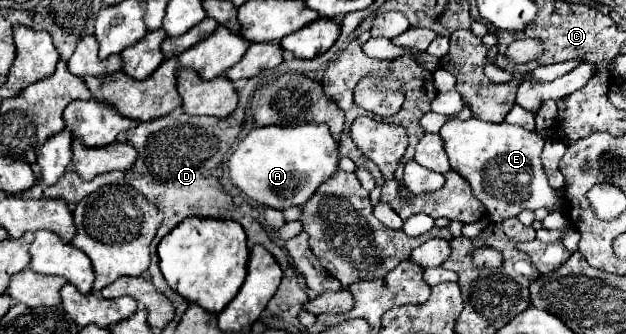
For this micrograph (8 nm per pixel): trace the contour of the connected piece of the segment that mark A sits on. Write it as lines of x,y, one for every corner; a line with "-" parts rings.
299,124
299,126
263,126
253,128
247,138
243,138
237,146
237,150
229,158
229,170
231,170
231,182
249,198
277,208
285,210
289,206
303,206
315,190
327,182
339,168
339,144
333,140
329,126
325,124

